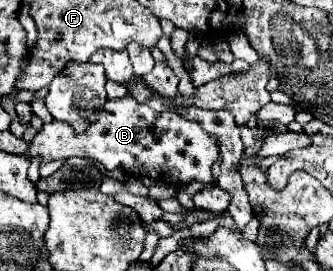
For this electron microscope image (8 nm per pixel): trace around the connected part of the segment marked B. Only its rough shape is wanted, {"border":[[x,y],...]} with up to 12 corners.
{"border":[[131,95],[85,133],[43,125],[29,157],[211,185],[217,137]]}

